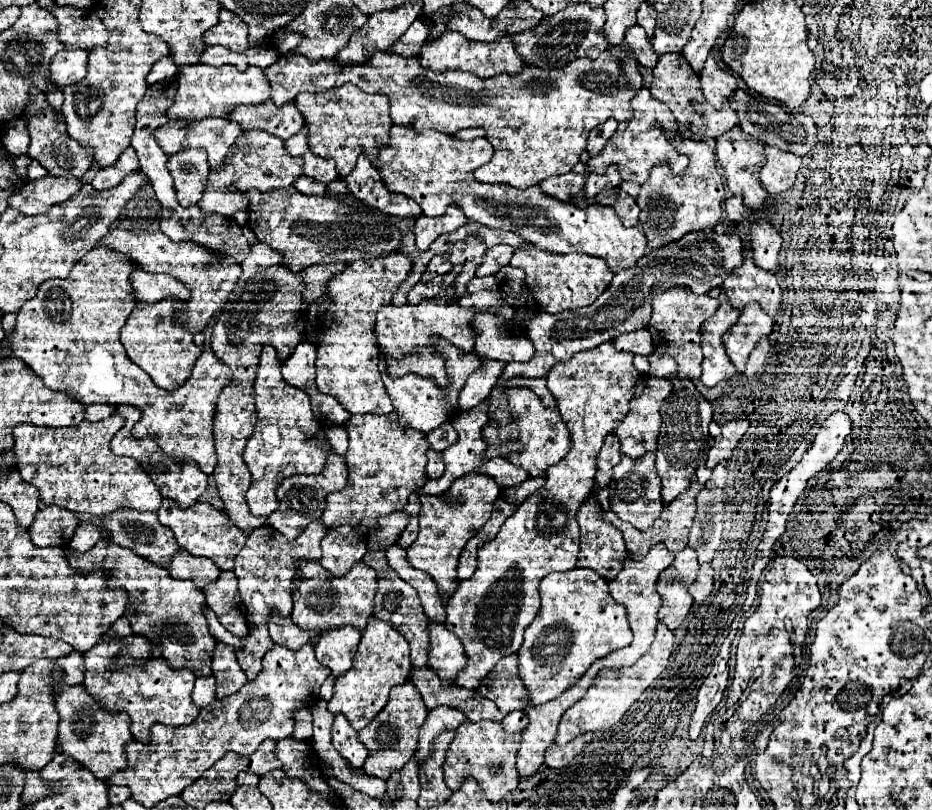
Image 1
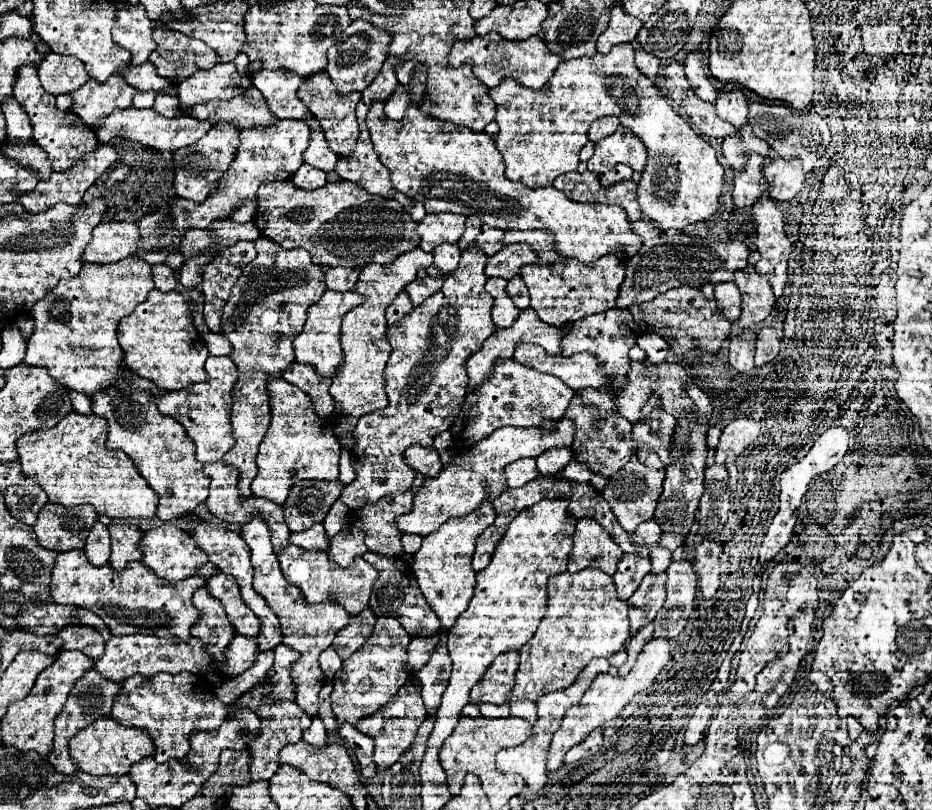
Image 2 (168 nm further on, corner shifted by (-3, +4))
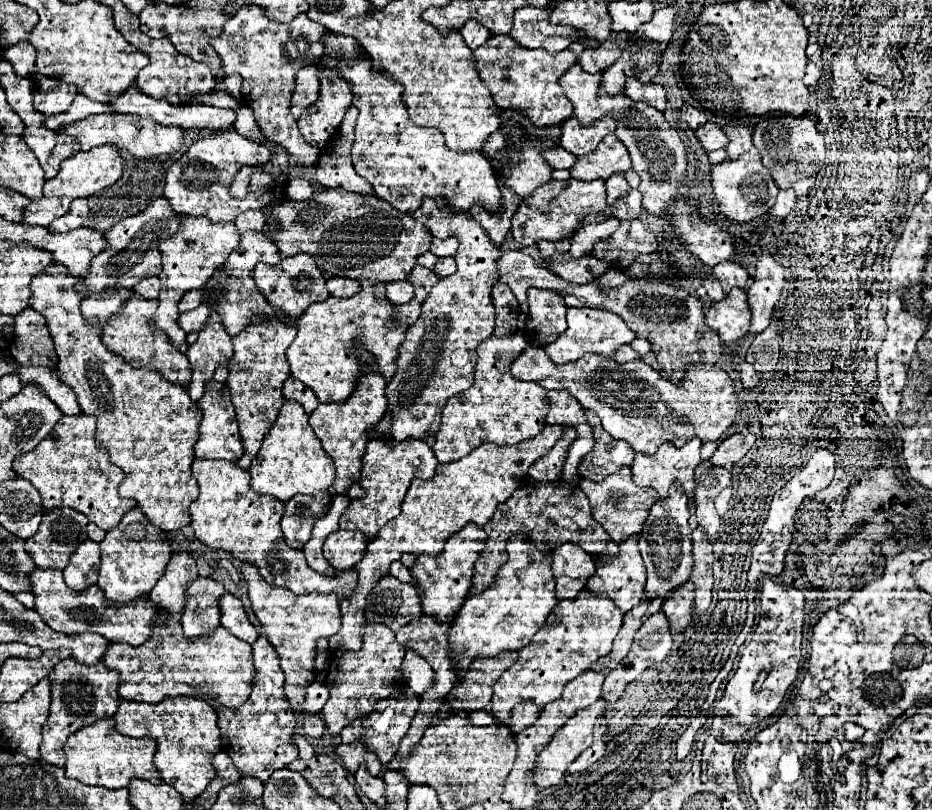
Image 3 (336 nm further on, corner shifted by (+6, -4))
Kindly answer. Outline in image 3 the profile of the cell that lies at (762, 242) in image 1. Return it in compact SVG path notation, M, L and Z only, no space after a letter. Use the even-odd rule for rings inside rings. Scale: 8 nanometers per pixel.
M762 252L756 262L756 272L748 288L748 302L752 308L752 326L748 334L762 332L770 318L774 304L778 302L784 288L784 267L776 256Z

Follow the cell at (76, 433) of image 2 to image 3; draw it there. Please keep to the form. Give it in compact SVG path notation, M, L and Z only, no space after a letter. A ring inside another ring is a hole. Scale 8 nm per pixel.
M86 414L62 416L54 430L34 450L14 458L14 472L32 482L42 496L44 508L74 508L102 530L118 526L122 516L136 508L134 500L120 498L118 486L124 480L122 468L114 466L108 454L94 444L96 422Z

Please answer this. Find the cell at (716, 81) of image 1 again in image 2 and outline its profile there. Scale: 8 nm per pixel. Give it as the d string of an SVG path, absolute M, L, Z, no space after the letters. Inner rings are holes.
M735 90L735 92L721 92L719 98L717 98L717 116L731 122L737 130L741 126L747 124L747 114L749 114L749 108L747 108L747 100L745 96Z

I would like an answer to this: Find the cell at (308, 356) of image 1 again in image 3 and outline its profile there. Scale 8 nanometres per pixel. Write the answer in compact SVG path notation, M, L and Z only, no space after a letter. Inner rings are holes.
M289 377L284 382L282 394L285 398L300 402L300 404L304 406L306 414L312 414L312 412L318 408L318 404L320 404L318 398L316 398L316 394L314 394L306 384L302 384L302 382L296 380L296 378Z

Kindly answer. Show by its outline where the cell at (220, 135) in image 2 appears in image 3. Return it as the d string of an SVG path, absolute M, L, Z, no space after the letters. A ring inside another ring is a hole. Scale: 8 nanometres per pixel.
M224 130L194 142L180 160L176 160L166 172L164 196L172 204L174 212L188 216L208 216L212 222L230 224L238 218L238 214L246 210L260 210L268 202L274 200L274 184L268 174L254 174L250 180L250 192L244 200L234 200L228 194L230 182L240 166L256 166L272 160L272 154L266 146L258 146L248 138L240 136L236 130Z

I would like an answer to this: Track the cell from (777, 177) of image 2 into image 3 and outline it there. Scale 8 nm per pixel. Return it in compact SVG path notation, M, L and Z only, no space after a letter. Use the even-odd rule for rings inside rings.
M790 188L780 190L774 206L770 208L770 214L772 214L772 216L778 216L778 218L784 218L784 216L788 216L788 214L792 212L794 204L796 204L796 194L794 194L794 190L790 190Z

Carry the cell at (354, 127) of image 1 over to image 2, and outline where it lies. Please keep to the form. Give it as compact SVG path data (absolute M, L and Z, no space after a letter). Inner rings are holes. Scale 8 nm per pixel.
M319 72L301 84L301 88L297 90L297 98L321 122L325 138L327 138L327 142L335 154L339 154L339 156L349 154L355 148L355 142L359 138L359 128L357 128L357 120L355 120L355 104L359 102L359 94L347 94L347 96L339 98L331 78L327 78L325 72Z

